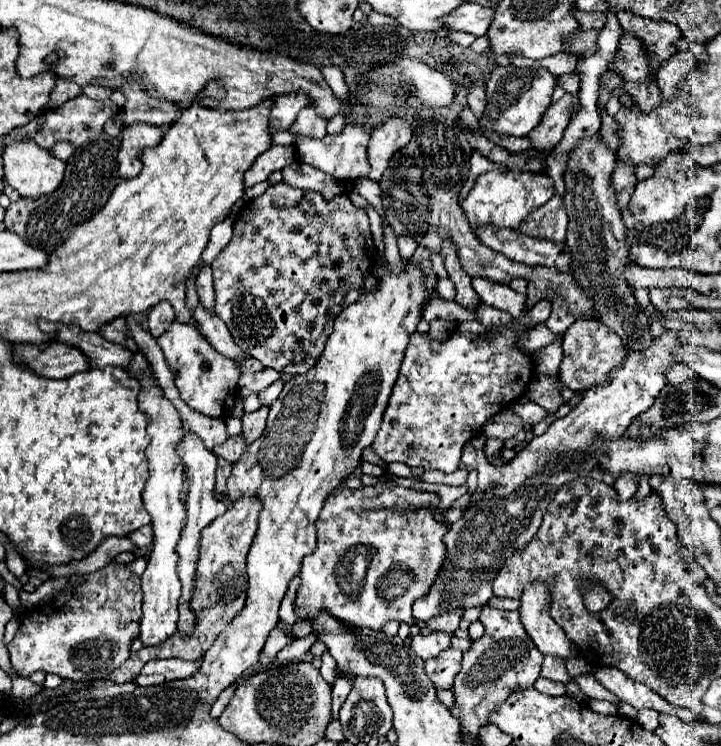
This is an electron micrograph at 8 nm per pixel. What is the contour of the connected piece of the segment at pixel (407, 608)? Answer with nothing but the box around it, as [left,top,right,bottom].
[294,483,448,631]

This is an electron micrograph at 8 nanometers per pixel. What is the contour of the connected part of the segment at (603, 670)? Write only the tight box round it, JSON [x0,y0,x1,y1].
[594,667,698,723]

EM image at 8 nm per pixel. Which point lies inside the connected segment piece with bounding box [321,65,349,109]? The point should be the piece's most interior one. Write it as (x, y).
(335, 79)

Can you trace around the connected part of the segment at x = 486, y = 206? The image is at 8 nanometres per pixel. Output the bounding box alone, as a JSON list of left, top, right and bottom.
[462,169,554,231]

